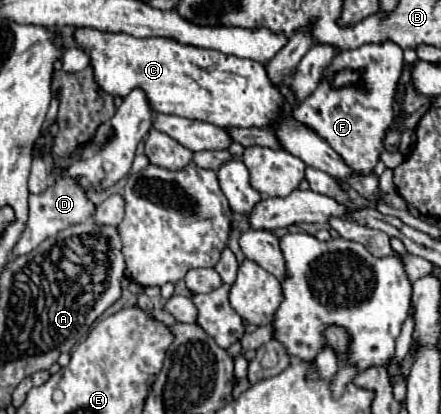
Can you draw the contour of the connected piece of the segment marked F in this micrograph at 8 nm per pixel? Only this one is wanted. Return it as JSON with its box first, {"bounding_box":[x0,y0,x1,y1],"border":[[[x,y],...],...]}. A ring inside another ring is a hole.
{"bounding_box":[292,41,402,175],"border":[[[390,41],[384,45],[362,45],[360,49],[338,53],[324,69],[324,77],[316,91],[302,101],[292,115],[296,121],[304,123],[318,137],[322,137],[338,155],[342,155],[344,163],[352,167],[354,173],[370,175],[380,161],[384,151],[384,135],[394,121],[394,97],[402,65],[402,49]],[[344,69],[360,71],[360,83],[334,87],[334,75]]]}

